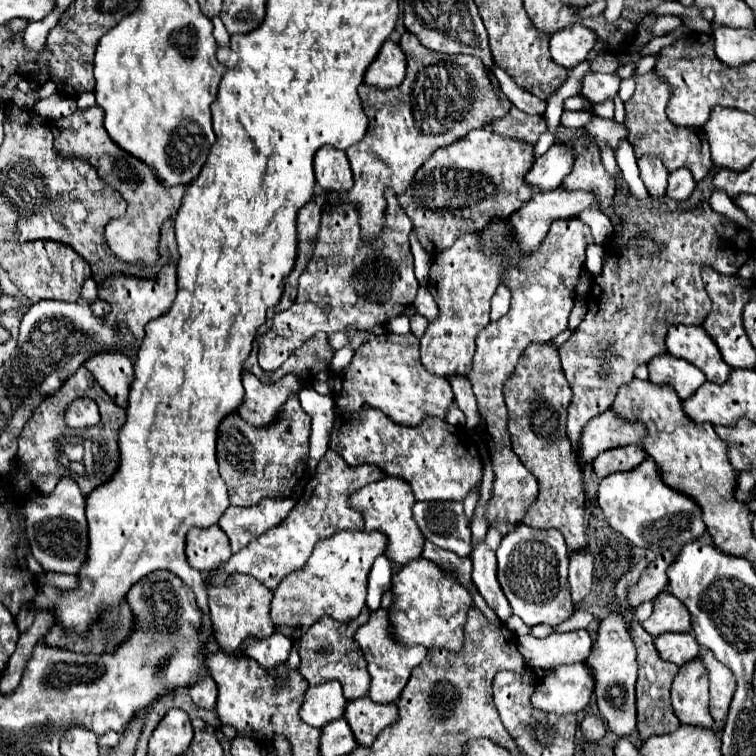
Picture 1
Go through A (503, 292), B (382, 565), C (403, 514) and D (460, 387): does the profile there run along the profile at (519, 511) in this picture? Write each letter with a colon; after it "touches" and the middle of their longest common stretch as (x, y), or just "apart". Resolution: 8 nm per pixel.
A: touches (510, 301)
B: apart
C: apart
D: touches (475, 399)

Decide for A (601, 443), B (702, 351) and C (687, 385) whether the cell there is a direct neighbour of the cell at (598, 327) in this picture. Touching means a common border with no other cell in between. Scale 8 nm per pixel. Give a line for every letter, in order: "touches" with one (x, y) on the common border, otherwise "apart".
A: touches (585, 425)
B: touches (677, 324)
C: touches (657, 355)

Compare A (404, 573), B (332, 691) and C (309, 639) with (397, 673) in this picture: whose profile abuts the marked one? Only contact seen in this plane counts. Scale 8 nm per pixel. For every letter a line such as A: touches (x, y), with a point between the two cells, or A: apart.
A: touches (398, 639)
B: apart
C: touches (363, 652)

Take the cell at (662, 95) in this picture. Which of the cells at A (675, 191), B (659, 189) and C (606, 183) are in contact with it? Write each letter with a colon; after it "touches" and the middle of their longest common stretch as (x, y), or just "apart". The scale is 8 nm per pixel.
A: touches (688, 170)
B: touches (656, 157)
C: apart

